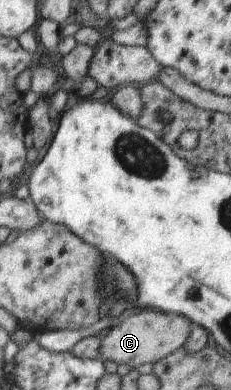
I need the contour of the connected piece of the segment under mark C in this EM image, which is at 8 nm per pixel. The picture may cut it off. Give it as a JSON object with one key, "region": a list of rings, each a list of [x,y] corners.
{"region":[[[146,308],[125,317],[121,323],[104,332],[101,359],[104,362],[110,360],[117,364],[134,365],[134,367],[144,365],[144,363],[157,364],[177,349],[184,347],[194,326],[191,319],[184,314]]]}

